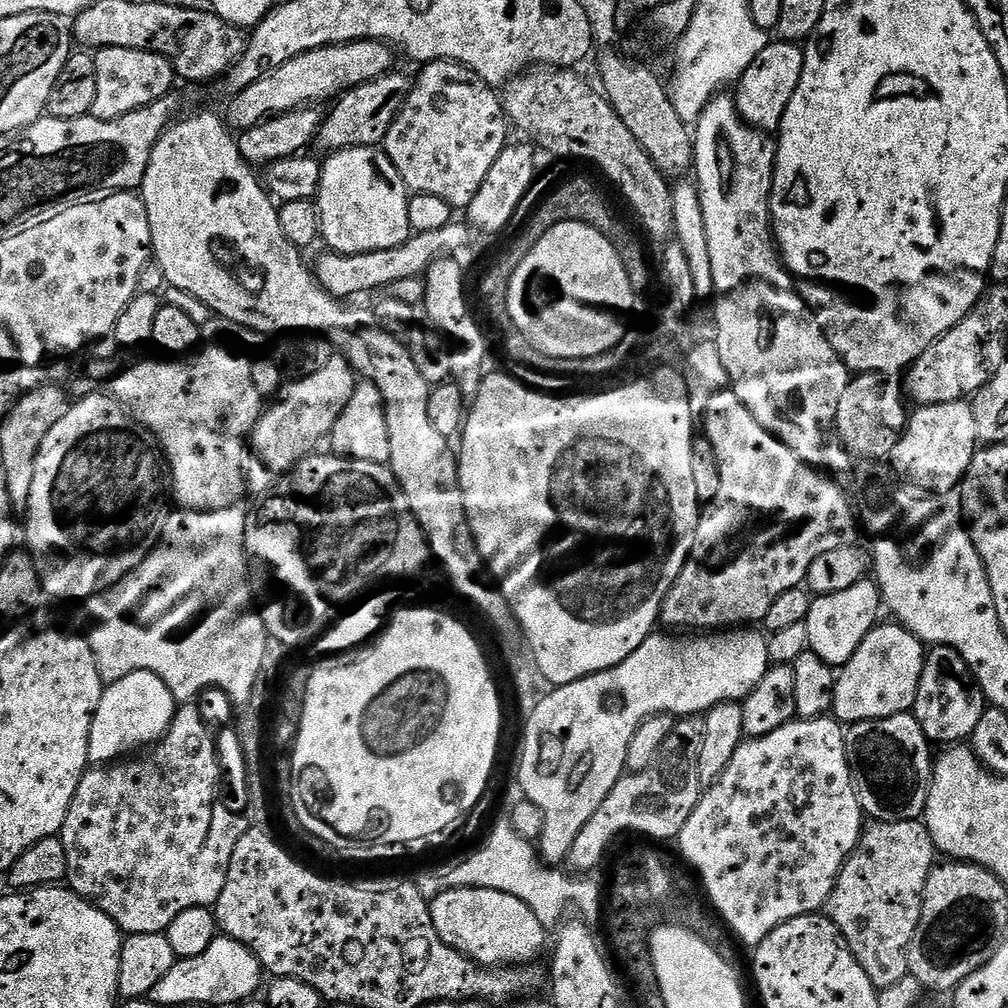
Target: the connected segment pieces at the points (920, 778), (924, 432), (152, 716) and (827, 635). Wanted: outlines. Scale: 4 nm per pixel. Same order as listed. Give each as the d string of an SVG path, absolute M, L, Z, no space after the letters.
M912 712L849 724L844 728L844 741L852 785L865 817L882 822L923 817L932 781L934 748Z
M968 400L942 402L938 406L917 407L908 417L908 425L894 446L890 457L890 467L901 481L907 482L913 489L924 494L940 494L936 492L955 493L961 480L968 475L968 467L978 451L978 430L972 404Z
M138 670L134 674L126 674L126 678L111 681L105 687L102 698L98 702L98 710L94 714L94 722L90 726L89 761L96 766L107 766L129 754L147 749L167 734L177 707L178 701L174 698L174 694L170 694L170 686L166 686L166 682L158 678L158 674L150 674L150 670Z
M868 578L849 590L819 597L819 600L813 601L810 614L805 621L809 649L833 668L843 667L861 644L862 638L866 638L869 630L876 627L878 623L876 615L879 612L882 612L880 589Z

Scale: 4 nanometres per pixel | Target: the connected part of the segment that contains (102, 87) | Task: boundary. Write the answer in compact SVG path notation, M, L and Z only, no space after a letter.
M102 48L95 53L98 70L98 94L94 97L91 116L99 120L122 118L122 114L130 114L134 110L142 110L142 106L150 106L150 102L161 100L173 91L174 73L172 63L164 56L146 50L126 50L125 48Z

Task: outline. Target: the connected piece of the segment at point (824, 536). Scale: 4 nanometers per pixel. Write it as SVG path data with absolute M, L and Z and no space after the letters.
M725 390L714 394L710 398L710 402L706 402L702 423L704 423L703 435L707 436L710 446L714 446L722 482L718 486L718 494L714 494L712 503L701 511L698 530L694 534L692 543L692 552L688 556L688 561L682 566L674 586L670 586L660 607L659 623L665 624L668 627L665 629L668 630L731 630L737 626L755 624L754 622L761 623L767 611L770 610L770 606L774 604L774 600L789 588L790 582L798 582L803 579L807 564L814 562L814 559L821 554L826 554L829 550L838 550L842 546L856 544L858 540L856 538L858 516L853 505L852 508L848 505L847 494L834 481L827 480L819 472L821 470L819 467L807 464L798 454L794 454L794 450L790 450L790 446L786 446L778 438L774 438L774 434L770 434L765 428L758 426L758 418L754 418L754 414L750 414L750 410L746 410L746 406L740 401L736 392Z

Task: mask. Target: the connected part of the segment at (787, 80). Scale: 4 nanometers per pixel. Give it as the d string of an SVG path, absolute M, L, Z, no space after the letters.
M768 43L766 50L762 50L762 54L758 54L750 66L746 66L734 85L734 99L740 117L754 128L775 133L786 114L786 106L790 106L790 98L794 98L794 90L798 90L803 65L804 50L799 43Z

